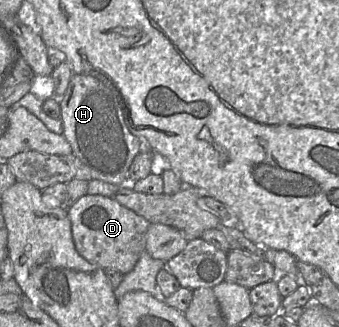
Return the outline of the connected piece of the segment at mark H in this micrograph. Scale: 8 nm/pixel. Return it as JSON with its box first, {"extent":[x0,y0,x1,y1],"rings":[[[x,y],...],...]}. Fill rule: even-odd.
{"extent":[59,74,141,185],"rings":[[[73,74],[59,104],[63,136],[72,147],[72,153],[89,168],[92,179],[126,185],[129,168],[141,152],[141,141],[128,129],[114,92],[93,76]]]}

